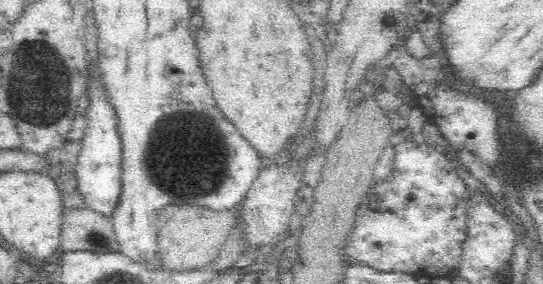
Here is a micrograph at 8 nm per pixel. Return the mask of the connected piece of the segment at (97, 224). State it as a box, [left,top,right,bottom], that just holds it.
[61,206,119,252]

